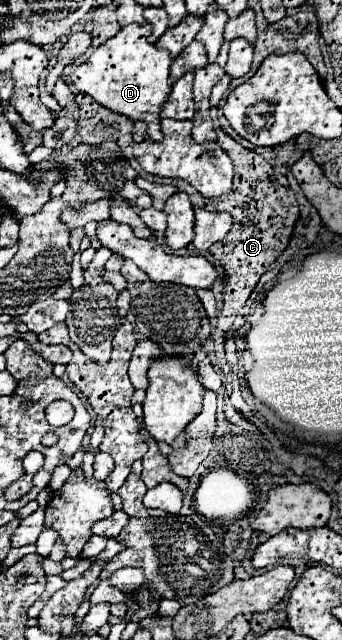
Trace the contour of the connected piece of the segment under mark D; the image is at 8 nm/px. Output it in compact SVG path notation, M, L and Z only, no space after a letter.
M129 24L123 26L113 38L101 44L87 62L73 68L69 80L79 92L89 94L101 106L113 112L125 114L131 120L143 120L147 124L147 134L153 140L161 140L161 110L171 92L169 66L171 54L159 50L147 38L151 34L151 24Z

